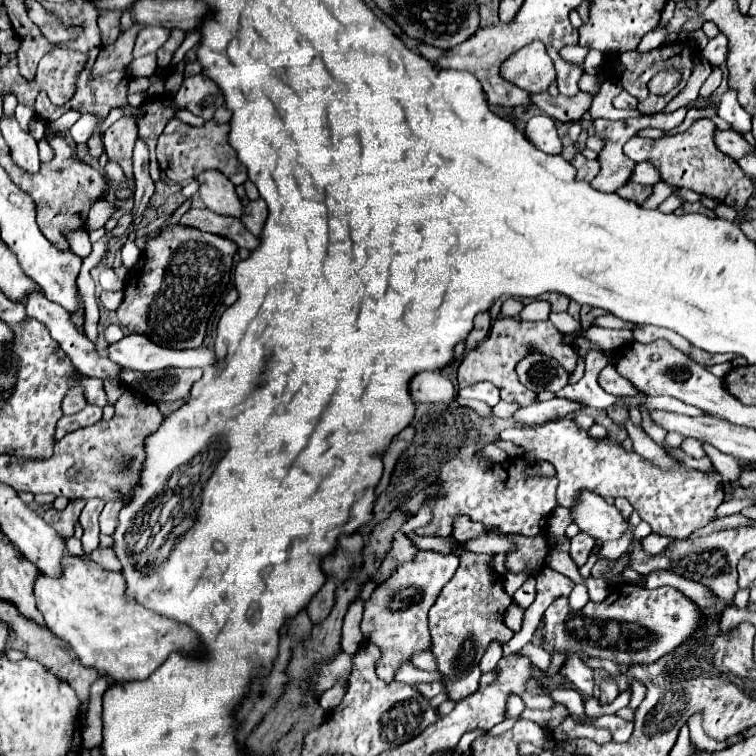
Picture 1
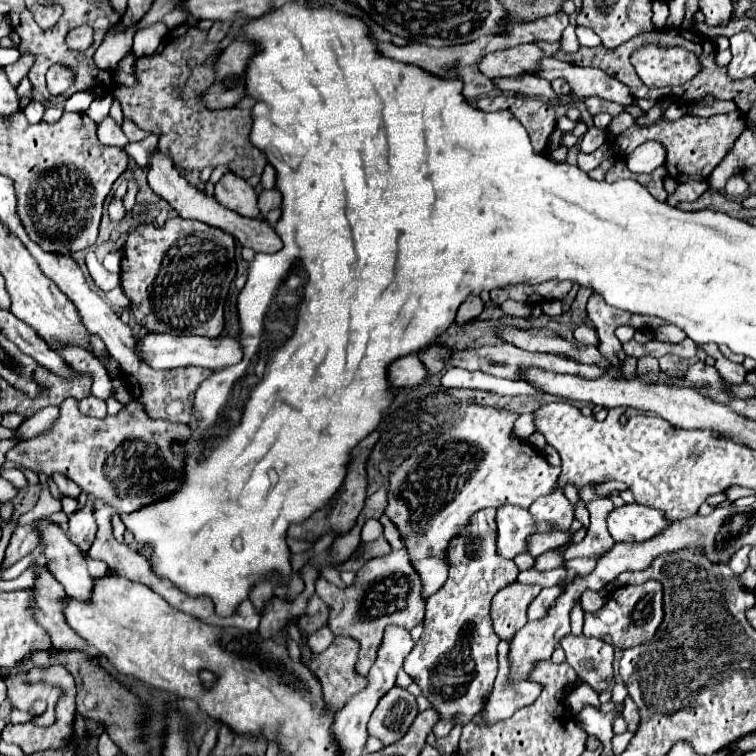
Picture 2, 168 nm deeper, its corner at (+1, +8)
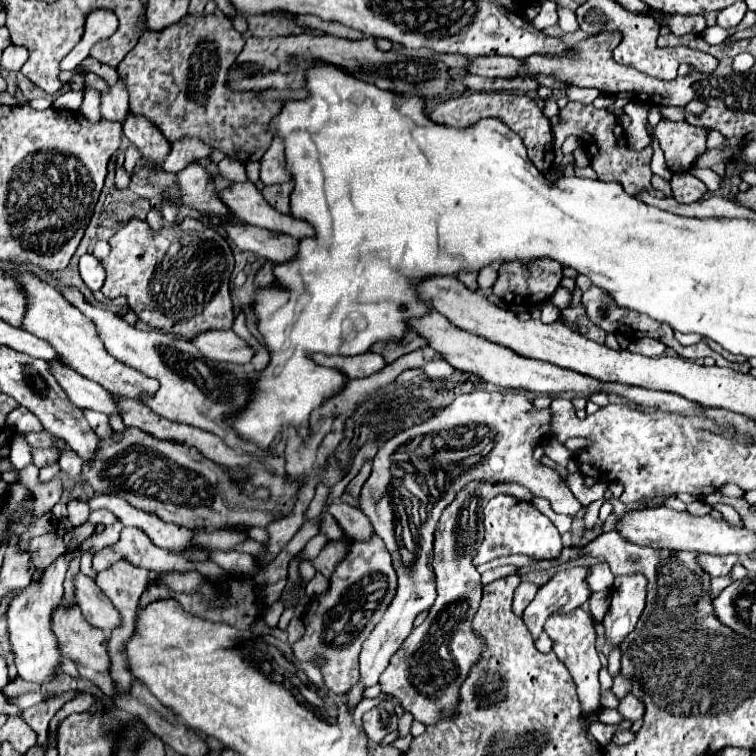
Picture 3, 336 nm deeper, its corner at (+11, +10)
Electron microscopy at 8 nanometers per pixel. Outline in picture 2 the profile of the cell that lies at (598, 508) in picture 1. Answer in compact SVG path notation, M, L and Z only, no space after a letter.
M624 504L606 516L608 532L616 542L642 542L658 534L670 522L660 510L650 510L640 504Z

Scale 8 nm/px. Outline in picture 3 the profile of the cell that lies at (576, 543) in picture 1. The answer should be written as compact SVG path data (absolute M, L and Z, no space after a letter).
M474 390L468 394L460 394L448 408L438 412L434 418L416 424L412 428L406 428L392 436L376 454L374 458L374 468L366 484L362 486L360 498L364 504L360 510L368 516L374 534L380 536L392 554L392 566L398 574L398 588L392 604L384 612L384 618L376 624L376 628L370 632L366 638L362 652L360 652L360 674L362 682L354 686L348 692L350 704L358 704L362 700L362 690L376 686L380 672L388 666L388 660L392 654L402 646L402 642L408 638L412 632L412 620L426 608L430 608L436 600L436 582L434 582L434 572L430 566L432 560L432 532L438 524L438 518L446 504L450 504L452 496L462 488L462 484L470 480L488 480L488 482L516 482L532 490L534 496L548 498L552 504L552 510L558 514L568 514L574 516L580 510L580 502L572 496L568 486L564 484L562 476L544 466L540 460L534 460L532 452L534 448L544 440L548 434L548 424L552 422L550 408L546 410L536 410L532 400L528 400L524 394L504 394L504 392L486 392L486 390Z

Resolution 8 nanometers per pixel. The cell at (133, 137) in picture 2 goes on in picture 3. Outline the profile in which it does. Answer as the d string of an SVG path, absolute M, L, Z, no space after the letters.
M88 74L86 82L102 92L102 102L100 102L102 118L124 122L124 116L128 112L128 92L122 78L114 86L108 86L100 76Z

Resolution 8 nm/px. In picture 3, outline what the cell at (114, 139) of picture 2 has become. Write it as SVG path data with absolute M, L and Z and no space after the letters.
M92 86L84 88L84 100L82 100L82 106L78 112L90 122L102 120L102 116L100 116L100 92L96 88L92 88Z

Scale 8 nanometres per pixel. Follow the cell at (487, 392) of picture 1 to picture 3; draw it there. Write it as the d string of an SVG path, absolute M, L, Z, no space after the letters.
M432 360L432 362L426 362L424 366L422 366L422 370L430 376L430 378L448 378L454 370L452 370L452 366L448 364L448 362L442 362L442 360Z

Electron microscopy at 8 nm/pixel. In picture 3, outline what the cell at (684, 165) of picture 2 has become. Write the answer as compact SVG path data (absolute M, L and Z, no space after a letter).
M660 120L654 134L660 142L666 164L674 174L688 172L694 160L706 150L706 128L696 128L688 122Z

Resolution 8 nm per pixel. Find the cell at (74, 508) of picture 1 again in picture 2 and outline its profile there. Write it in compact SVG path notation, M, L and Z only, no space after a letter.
M58 474L58 478L54 478L54 482L58 484L58 488L60 488L60 492L64 494L64 496L70 496L70 498L78 498L80 494L82 494L82 490L74 484L74 482L70 482L66 476L62 476L62 474Z

